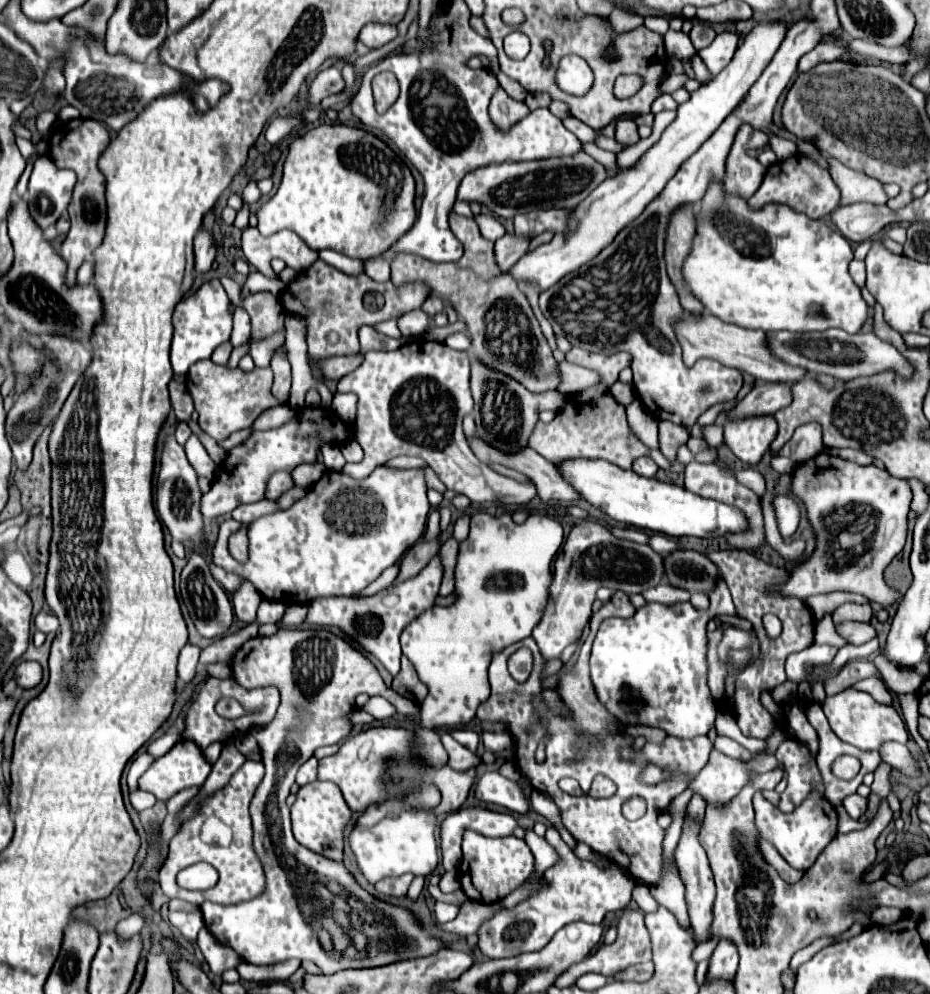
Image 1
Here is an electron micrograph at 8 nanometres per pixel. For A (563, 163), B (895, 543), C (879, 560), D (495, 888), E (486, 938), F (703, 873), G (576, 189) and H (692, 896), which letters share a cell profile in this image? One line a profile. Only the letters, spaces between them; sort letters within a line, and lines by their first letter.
A G
B C
D
E
F H

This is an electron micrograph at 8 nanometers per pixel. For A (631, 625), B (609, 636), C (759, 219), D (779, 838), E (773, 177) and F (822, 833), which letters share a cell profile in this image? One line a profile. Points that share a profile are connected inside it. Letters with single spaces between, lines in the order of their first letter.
A B
C
D F
E

